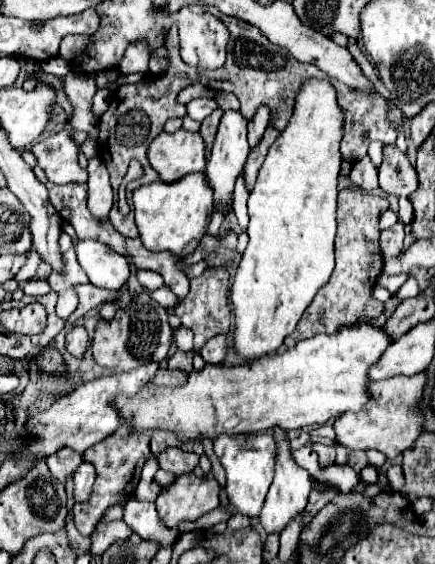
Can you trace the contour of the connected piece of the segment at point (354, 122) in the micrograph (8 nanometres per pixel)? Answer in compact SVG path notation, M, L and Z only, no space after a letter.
M334 80L334 86L338 90L338 102L340 108L346 114L346 136L342 140L342 158L348 162L358 162L366 156L366 148L370 140L380 140L384 144L396 142L396 130L386 120L386 100L380 94L368 94L364 90L354 90L338 80Z

